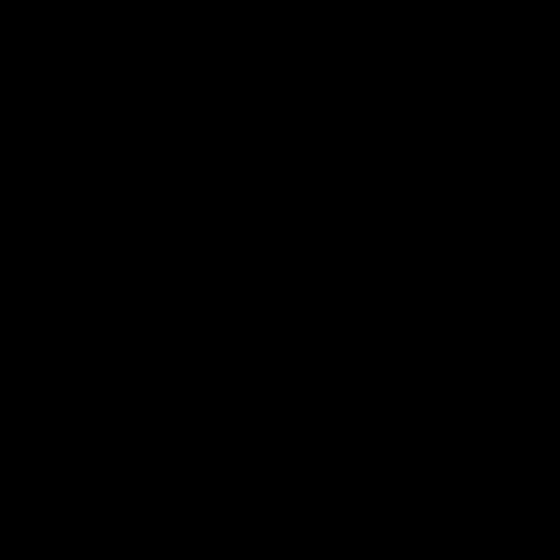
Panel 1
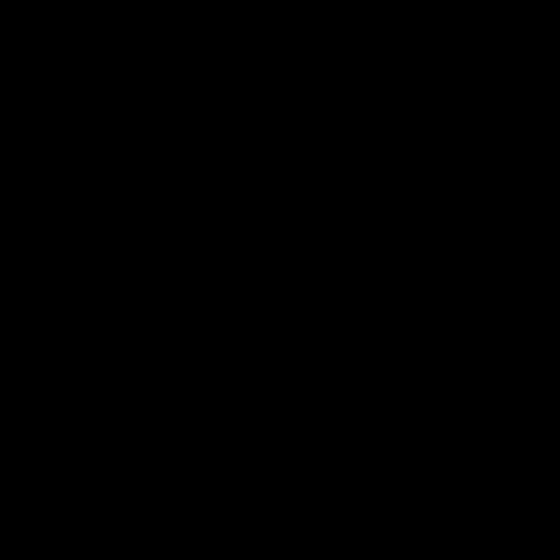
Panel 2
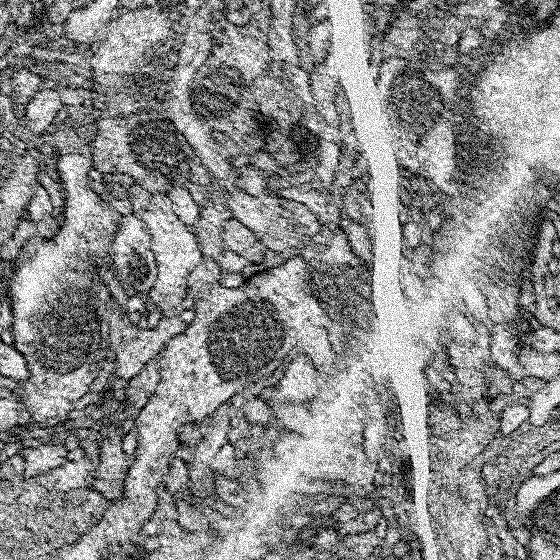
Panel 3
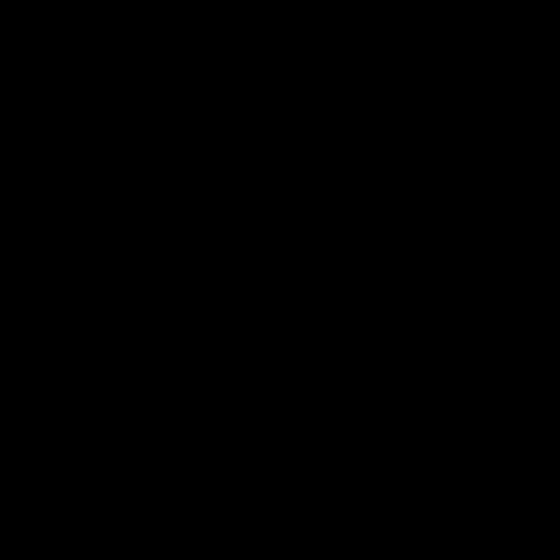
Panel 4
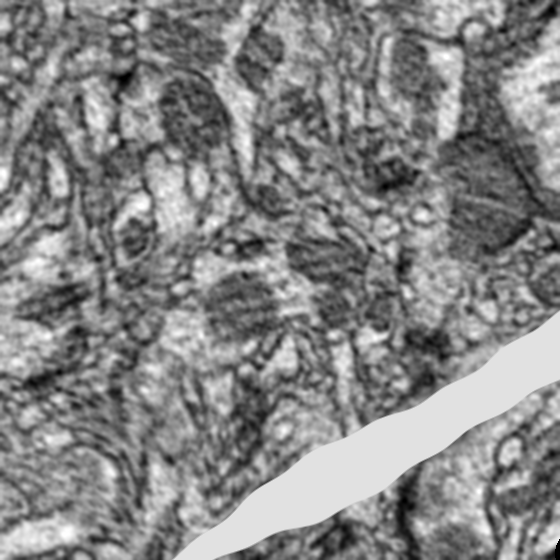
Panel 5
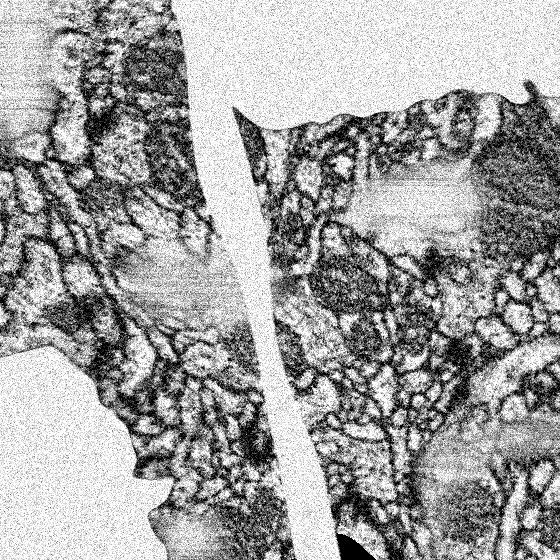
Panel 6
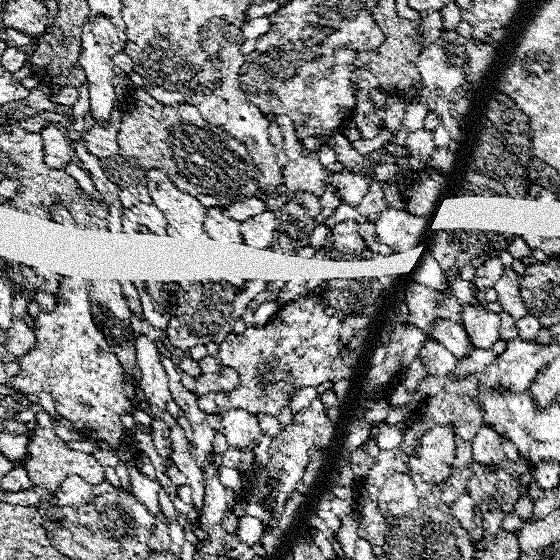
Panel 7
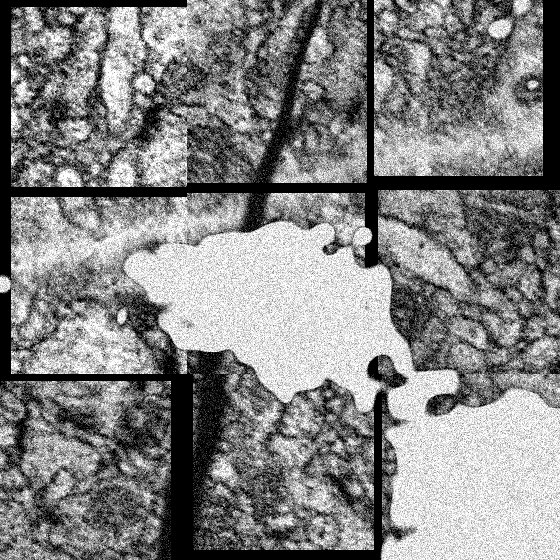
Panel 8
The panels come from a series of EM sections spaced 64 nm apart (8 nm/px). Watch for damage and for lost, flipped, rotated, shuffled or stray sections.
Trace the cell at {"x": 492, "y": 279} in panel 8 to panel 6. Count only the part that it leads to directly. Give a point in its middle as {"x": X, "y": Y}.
{"x": 537, "y": 264}

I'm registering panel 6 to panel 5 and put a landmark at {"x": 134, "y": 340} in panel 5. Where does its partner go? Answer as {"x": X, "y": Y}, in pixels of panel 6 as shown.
{"x": 160, "y": 359}

